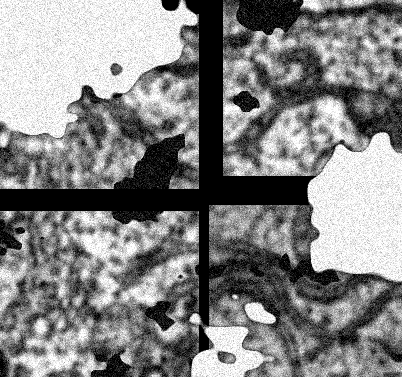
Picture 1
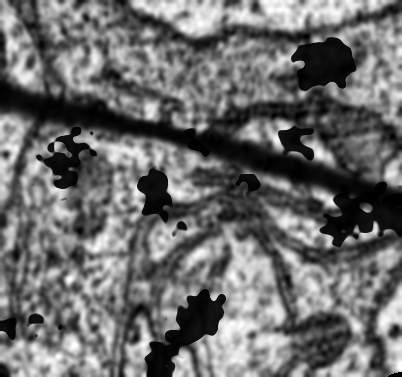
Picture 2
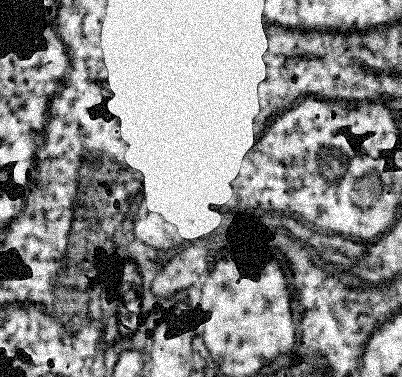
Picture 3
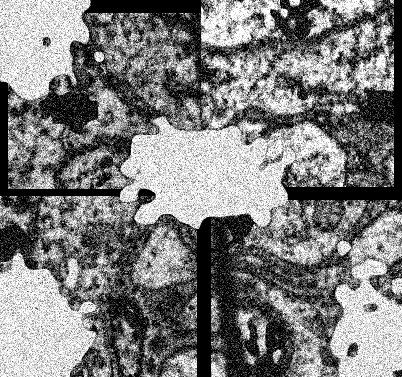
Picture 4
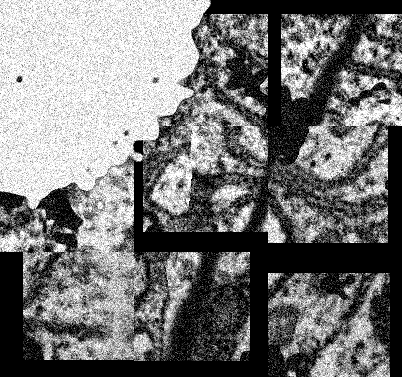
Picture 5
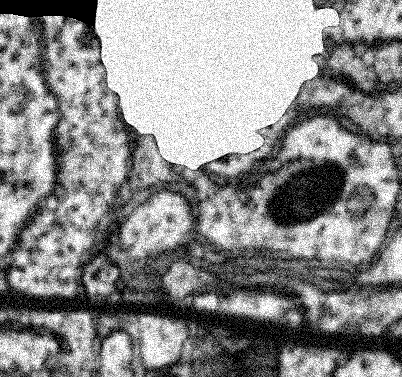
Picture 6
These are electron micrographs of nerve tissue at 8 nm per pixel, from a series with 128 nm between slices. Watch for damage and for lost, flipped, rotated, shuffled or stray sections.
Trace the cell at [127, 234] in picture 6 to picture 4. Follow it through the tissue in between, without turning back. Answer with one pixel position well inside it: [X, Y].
[164, 261]

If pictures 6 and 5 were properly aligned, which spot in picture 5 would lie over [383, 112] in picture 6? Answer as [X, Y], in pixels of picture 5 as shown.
[399, 47]

